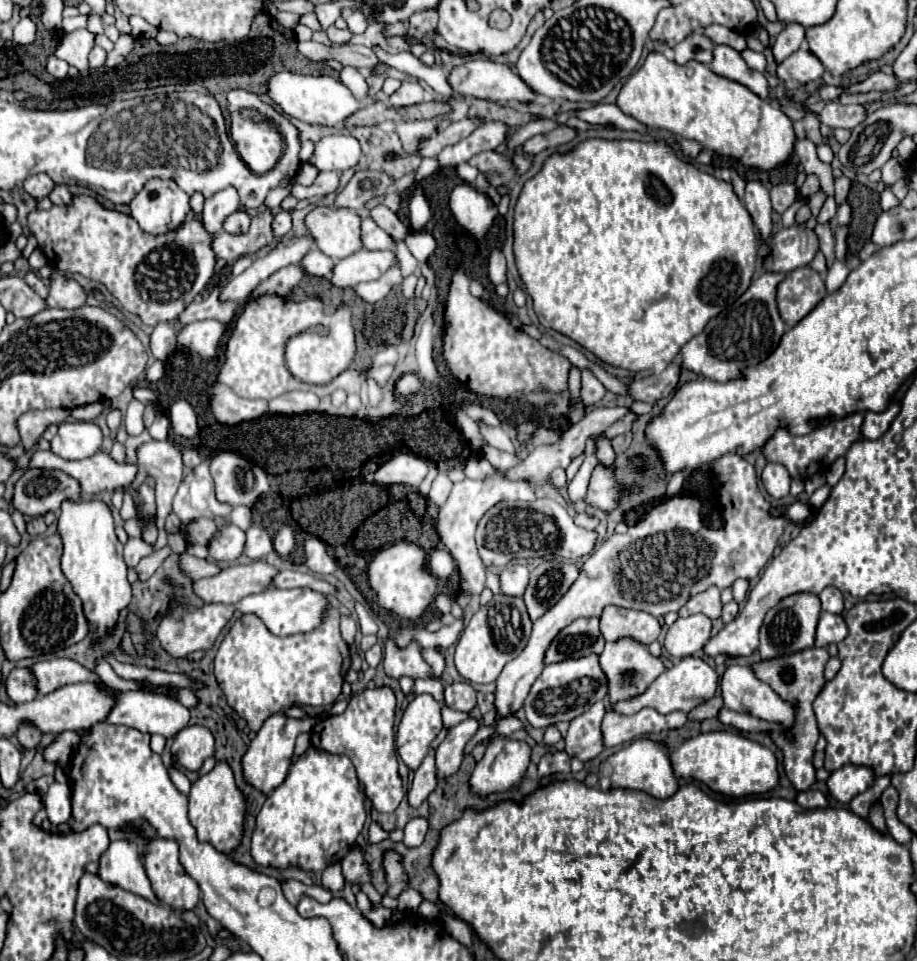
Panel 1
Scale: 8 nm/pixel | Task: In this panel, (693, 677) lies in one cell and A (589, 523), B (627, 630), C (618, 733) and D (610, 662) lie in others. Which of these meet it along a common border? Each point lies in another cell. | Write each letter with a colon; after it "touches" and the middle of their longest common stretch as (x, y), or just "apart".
A: apart
B: apart
C: touches (649, 707)
D: touches (639, 692)

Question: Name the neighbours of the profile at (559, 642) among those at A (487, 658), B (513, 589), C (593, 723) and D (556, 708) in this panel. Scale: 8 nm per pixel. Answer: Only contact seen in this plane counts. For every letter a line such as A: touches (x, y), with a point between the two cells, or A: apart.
A: apart
B: apart
C: apart
D: touches (571, 658)

